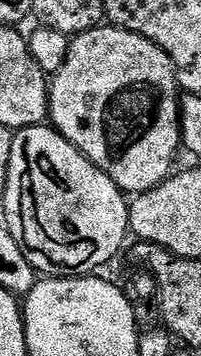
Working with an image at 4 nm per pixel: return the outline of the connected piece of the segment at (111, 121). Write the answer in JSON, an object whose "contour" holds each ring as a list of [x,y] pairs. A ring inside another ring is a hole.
{"contour":[[[102,25],[72,36],[67,62],[52,76],[49,85],[49,119],[75,149],[79,149],[121,191],[130,196],[155,189],[174,174],[177,150],[183,147],[181,100],[177,70],[168,53],[147,37],[122,27]]]}

